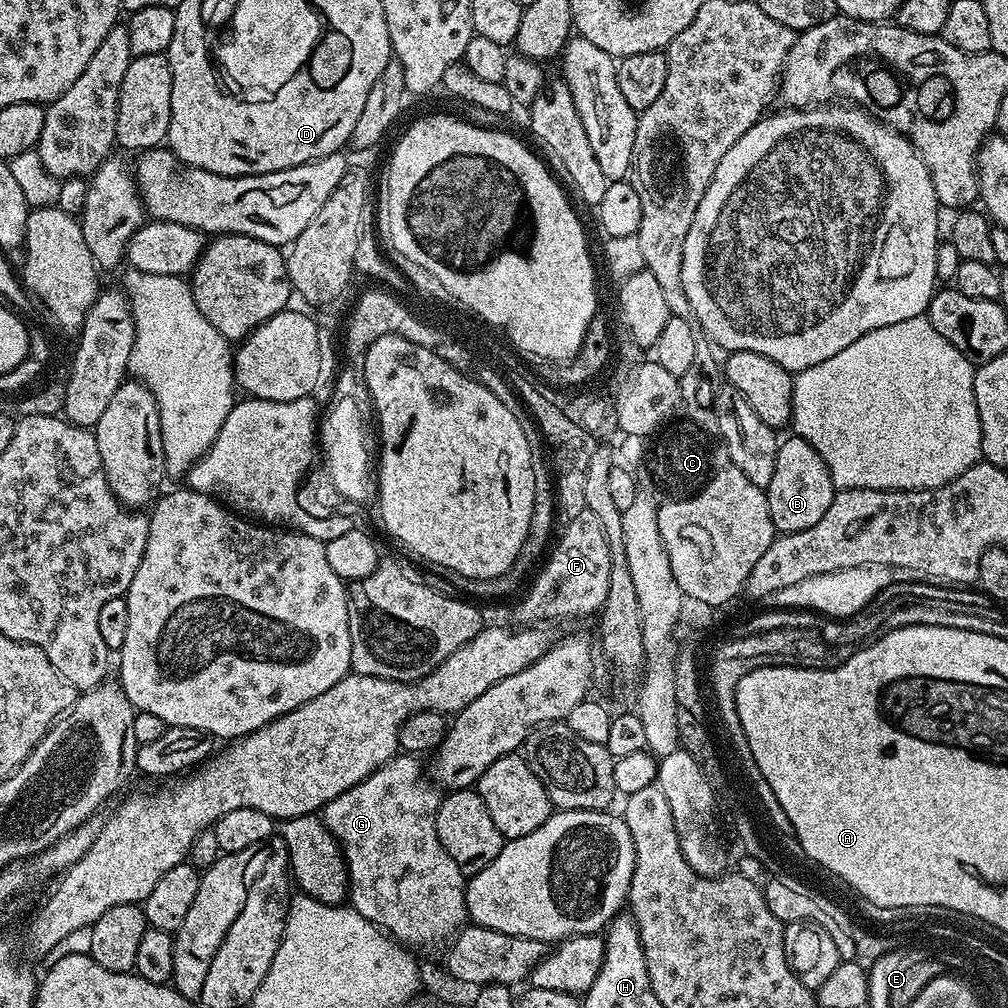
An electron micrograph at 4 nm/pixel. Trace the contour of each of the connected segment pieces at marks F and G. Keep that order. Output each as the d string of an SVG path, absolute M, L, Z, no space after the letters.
M584 508L582 514L571 517L567 523L568 529L561 534L560 541L558 536L542 567L535 573L536 581L534 576L527 585L528 593L527 588L523 593L524 601L516 608L516 616L520 619L517 621L521 625L549 626L555 620L572 620L575 616L588 616L591 612L596 614L606 602L611 558L602 523L588 508Z
M412 754L393 756L362 782L330 801L322 810L322 819L343 849L351 907L401 945L428 948L435 940L447 941L455 937L457 931L465 927L468 920L464 893L466 874L454 862L454 858L446 854L436 833L441 789L429 779L426 768L416 760L419 759Z

